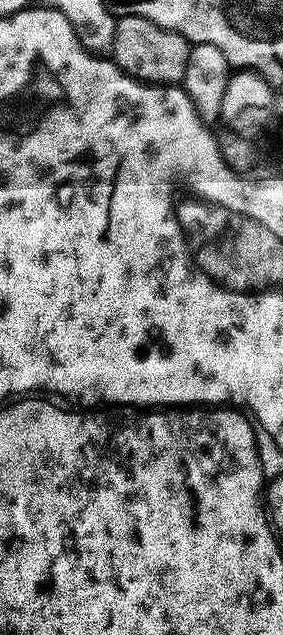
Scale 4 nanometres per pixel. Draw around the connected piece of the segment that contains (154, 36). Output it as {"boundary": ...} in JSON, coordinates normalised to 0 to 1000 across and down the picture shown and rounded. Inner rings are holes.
{"boundary":[[[417,27],[403,36],[403,66],[385,82],[435,115],[537,134],[625,135],[664,112],[664,87],[678,71],[650,55],[615,46],[583,46],[537,30],[505,27]],[[403,83],[403,85],[399,85]]]}

